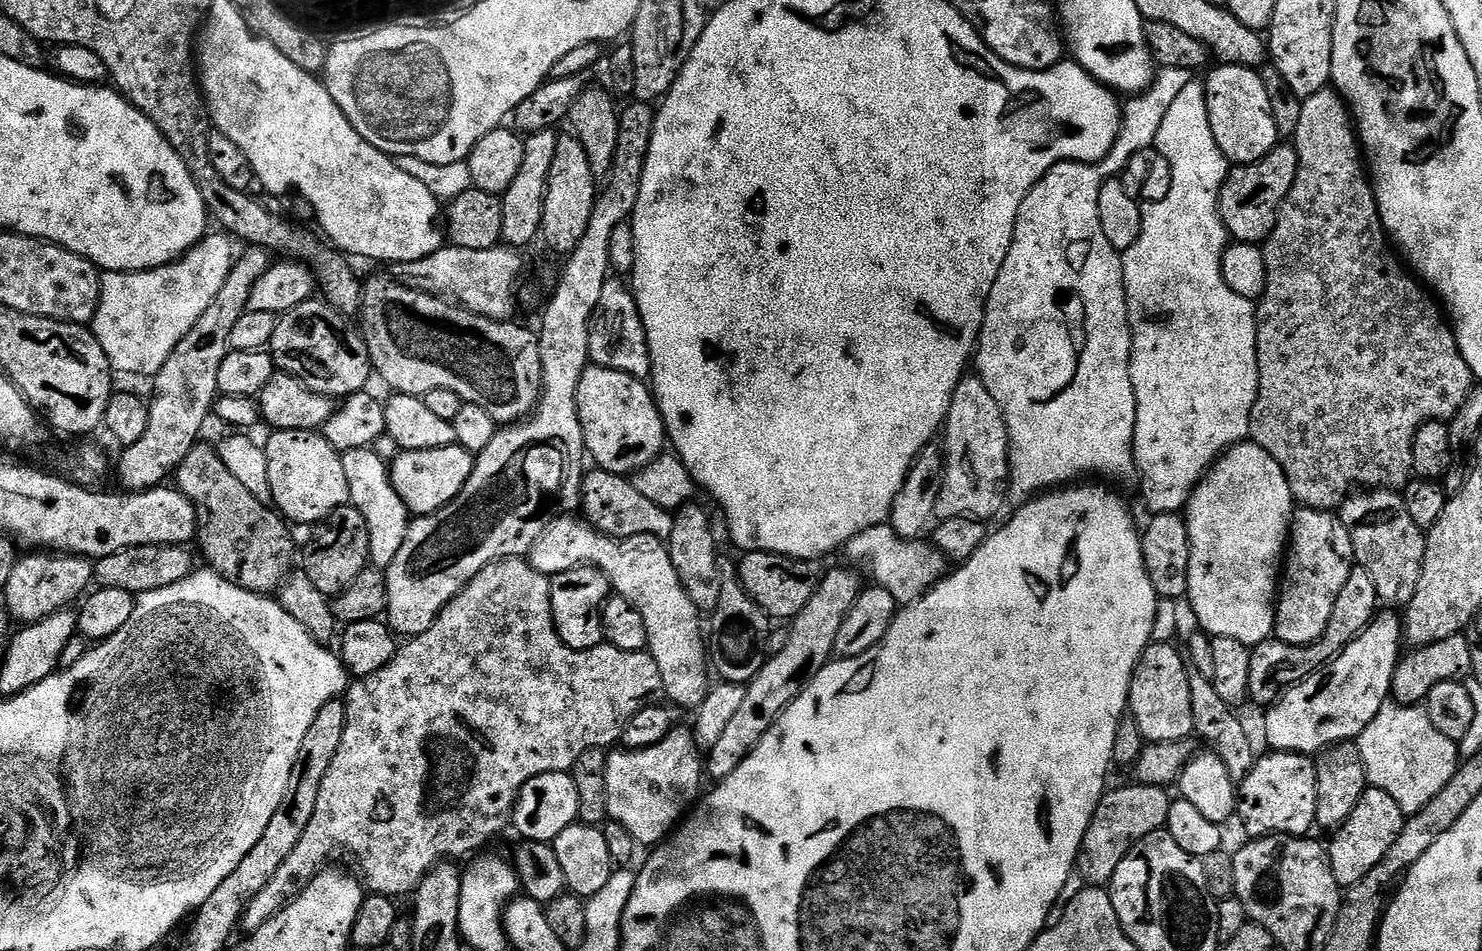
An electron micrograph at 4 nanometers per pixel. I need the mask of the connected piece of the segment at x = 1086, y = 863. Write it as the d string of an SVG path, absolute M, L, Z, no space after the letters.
M1129 782L1125 788L1105 791L1104 797L1092 815L1090 826L1084 835L1080 847L1080 856L1076 860L1075 871L1088 886L1107 886L1112 880L1118 862L1126 858L1128 851L1139 840L1145 840L1150 834L1161 831L1168 823L1173 797L1168 796L1167 787L1159 788L1149 784Z

